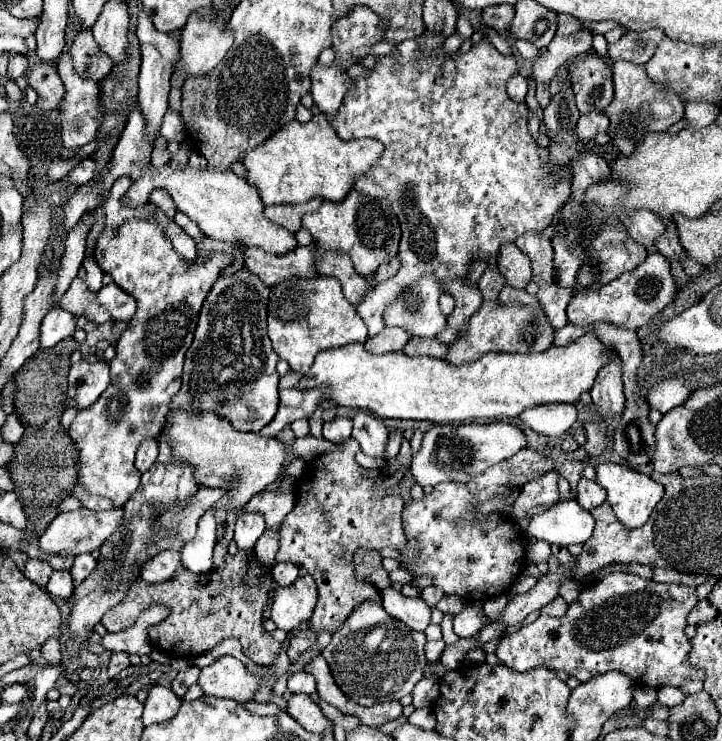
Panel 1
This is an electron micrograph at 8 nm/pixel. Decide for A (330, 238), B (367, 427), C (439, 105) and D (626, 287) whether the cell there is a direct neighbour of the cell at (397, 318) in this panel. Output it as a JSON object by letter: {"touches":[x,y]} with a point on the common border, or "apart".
{"A":"apart","B":"apart","C":{"touches":[407,288]},"D":"apart"}

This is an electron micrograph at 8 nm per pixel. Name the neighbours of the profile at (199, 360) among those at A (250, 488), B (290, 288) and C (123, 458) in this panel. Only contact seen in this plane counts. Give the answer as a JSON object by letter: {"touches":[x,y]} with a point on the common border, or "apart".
{"A":{"touches":[216,414]},"B":{"touches":[267,327]},"C":{"touches":[190,344]}}

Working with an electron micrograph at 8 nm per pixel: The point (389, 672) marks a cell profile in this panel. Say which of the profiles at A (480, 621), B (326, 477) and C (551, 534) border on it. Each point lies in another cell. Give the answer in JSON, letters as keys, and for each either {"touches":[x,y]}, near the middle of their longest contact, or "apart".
{"A":"apart","B":{"touches":[355,608]},"C":"apart"}

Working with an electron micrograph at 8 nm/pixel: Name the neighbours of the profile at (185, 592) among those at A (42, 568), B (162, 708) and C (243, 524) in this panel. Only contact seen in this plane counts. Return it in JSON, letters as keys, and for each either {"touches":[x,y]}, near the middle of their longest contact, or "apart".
{"A":"apart","B":"apart","C":{"touches":[245,551]}}

